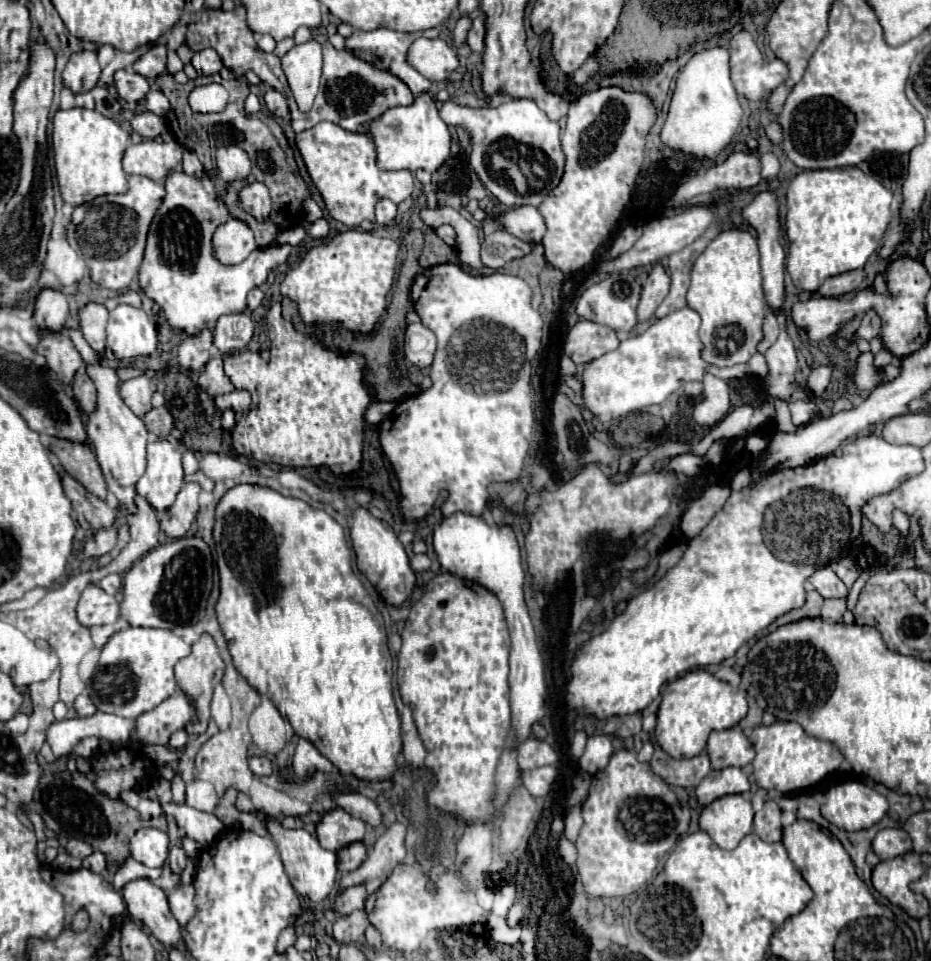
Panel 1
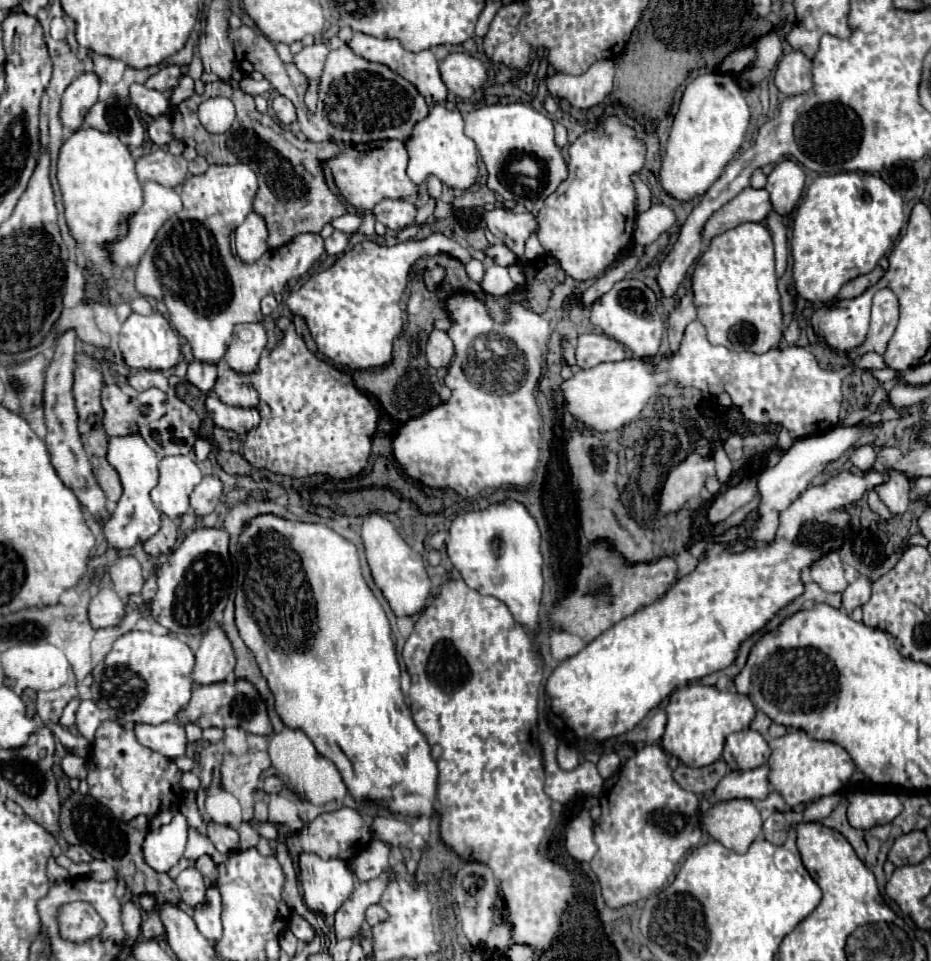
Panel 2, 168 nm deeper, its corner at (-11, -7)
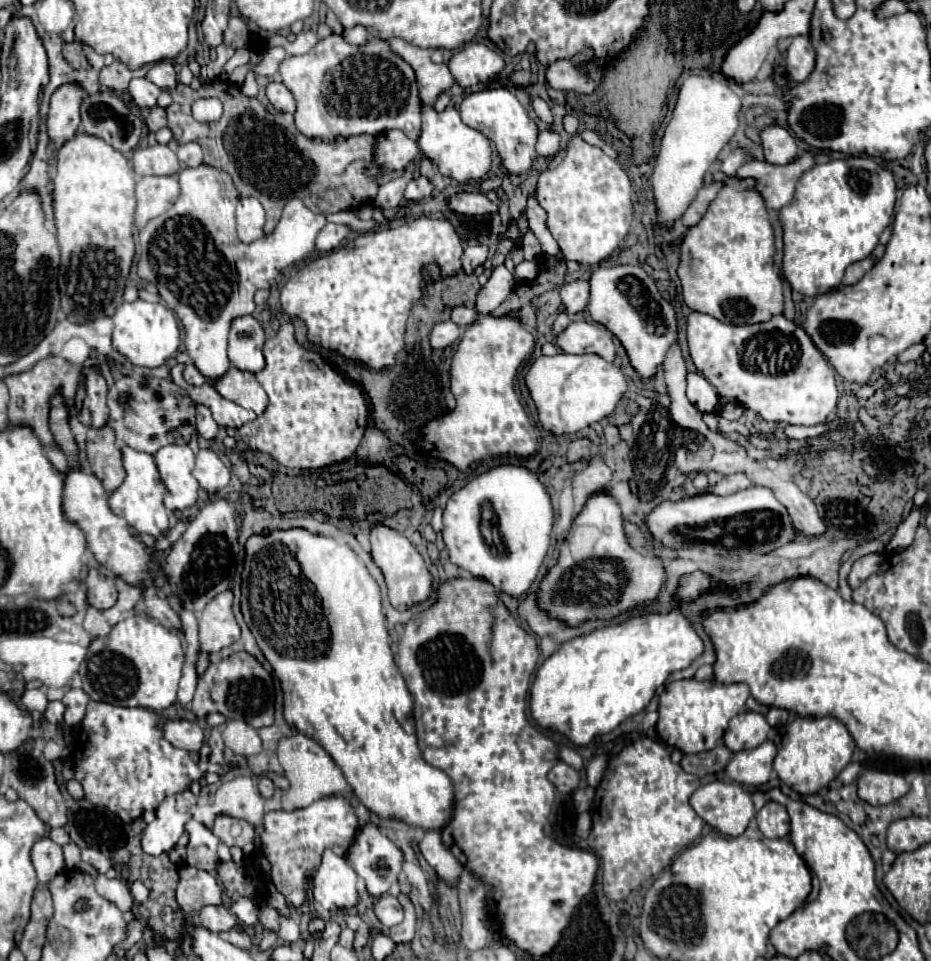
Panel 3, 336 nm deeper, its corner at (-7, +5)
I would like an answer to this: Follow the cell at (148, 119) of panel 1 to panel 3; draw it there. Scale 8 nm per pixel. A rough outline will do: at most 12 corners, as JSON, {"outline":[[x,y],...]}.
{"outline":[[151,108],[145,122],[151,132],[167,126],[165,110]]}

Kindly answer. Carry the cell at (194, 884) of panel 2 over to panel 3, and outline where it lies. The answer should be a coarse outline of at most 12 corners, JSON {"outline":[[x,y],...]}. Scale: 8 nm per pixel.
{"outline":[[179,870],[177,902],[185,914],[221,906],[223,888],[205,870]]}

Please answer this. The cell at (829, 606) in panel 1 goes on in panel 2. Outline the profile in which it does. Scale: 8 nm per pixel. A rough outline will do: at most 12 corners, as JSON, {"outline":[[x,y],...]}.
{"outline":[[857,578],[843,592],[843,610],[851,614],[871,596],[871,582]]}

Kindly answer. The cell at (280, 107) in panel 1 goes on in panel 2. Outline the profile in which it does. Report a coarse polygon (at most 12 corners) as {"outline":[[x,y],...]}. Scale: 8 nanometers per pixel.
{"outline":[[275,96],[273,106],[281,124],[295,122],[295,106],[285,96]]}

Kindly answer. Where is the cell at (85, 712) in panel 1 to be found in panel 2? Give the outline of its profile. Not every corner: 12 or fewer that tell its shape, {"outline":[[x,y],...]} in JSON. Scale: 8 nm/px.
{"outline":[[83,700],[77,710],[79,734],[91,742],[103,714],[93,700]]}

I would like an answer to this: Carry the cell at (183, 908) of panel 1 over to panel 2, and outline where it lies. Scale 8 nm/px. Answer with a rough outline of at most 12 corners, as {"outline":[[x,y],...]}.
{"outline":[[215,886],[193,908],[207,940],[221,938],[221,896]]}

